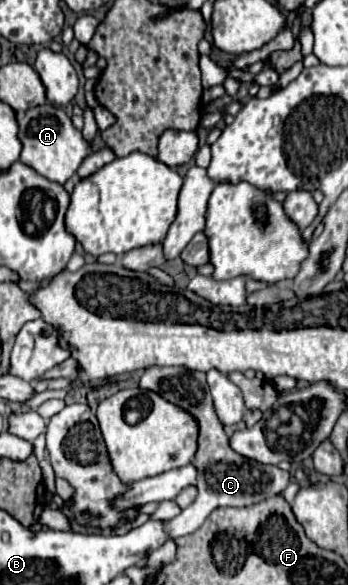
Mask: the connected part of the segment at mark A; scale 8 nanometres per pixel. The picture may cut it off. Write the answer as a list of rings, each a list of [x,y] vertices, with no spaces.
[[[51,103],[33,107],[23,115],[19,113],[19,139],[23,143],[21,161],[33,167],[39,175],[61,185],[75,175],[83,159],[91,153],[91,143],[83,137],[79,129],[73,127],[71,117],[61,107],[53,107]]]

